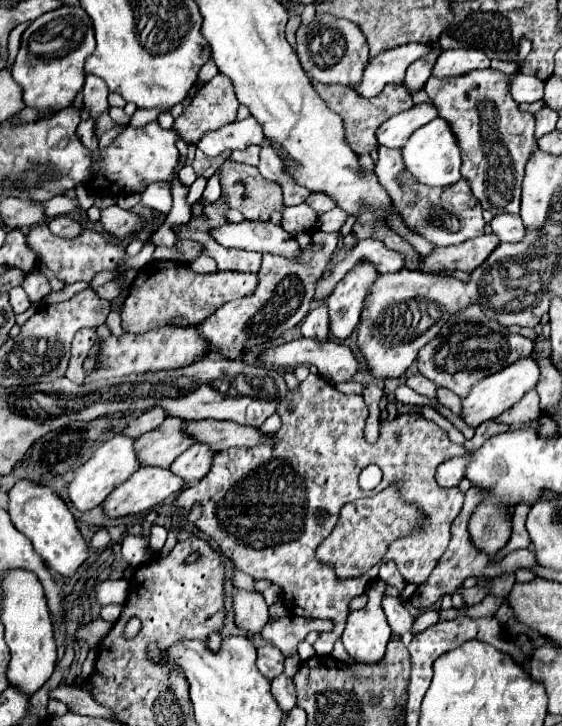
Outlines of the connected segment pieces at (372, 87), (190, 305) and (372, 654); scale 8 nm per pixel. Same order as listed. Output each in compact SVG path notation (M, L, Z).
M410 43L410 45L394 47L390 51L382 51L380 55L376 55L374 59L368 61L362 81L354 87L354 91L364 97L374 97L384 89L384 85L402 83L408 65L412 61L424 57L430 49L432 49L432 45Z
M152 261L140 269L138 277L130 285L130 295L122 309L122 327L126 333L144 333L152 327L166 325L168 319L180 315L190 321L190 325L202 323L212 315L220 305L248 297L256 291L258 275L256 273L234 273L218 271L210 275L194 273L186 263L174 261Z
M370 587L368 605L364 609L350 611L346 619L342 643L346 651L360 663L378 663L380 657L384 657L392 633L380 605L382 593L384 587Z

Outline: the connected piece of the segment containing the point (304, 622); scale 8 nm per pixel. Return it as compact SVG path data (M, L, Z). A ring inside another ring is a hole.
M284 615L278 619L270 619L264 629L260 631L260 635L276 645L284 655L292 655L296 653L296 647L300 641L304 641L304 637L310 631L328 631L332 629L332 623L324 623L324 621L316 621L316 619L304 619L298 615Z

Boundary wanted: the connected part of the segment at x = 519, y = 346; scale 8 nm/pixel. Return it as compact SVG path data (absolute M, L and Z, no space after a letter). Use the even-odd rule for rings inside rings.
M470 303L468 307L448 317L440 335L436 335L436 339L432 339L426 347L420 349L416 363L418 371L426 379L436 383L436 387L446 387L454 391L458 397L464 397L468 395L472 383L478 383L486 375L502 371L514 361L528 357L532 349L534 341L522 335L512 335L506 327L486 317L486 313L478 303Z

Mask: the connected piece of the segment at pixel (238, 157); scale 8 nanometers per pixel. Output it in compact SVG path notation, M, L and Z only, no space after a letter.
M248 147L246 151L234 151L230 155L230 161L240 161L240 163L248 163L248 165L258 165L258 157L260 157L260 147Z

